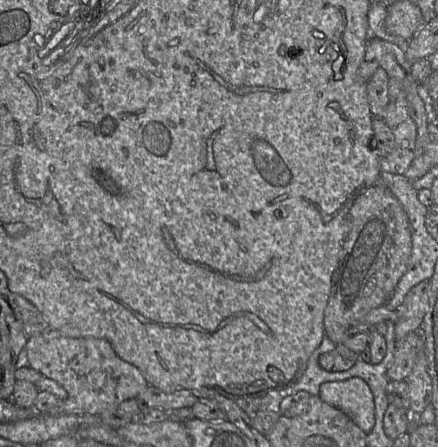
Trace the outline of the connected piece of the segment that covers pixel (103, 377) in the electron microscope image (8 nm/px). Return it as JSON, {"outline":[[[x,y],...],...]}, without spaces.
{"outline":[[[50,328],[38,335],[32,336],[25,345],[28,366],[42,376],[54,380],[62,386],[68,396],[61,401],[60,415],[96,415],[113,409],[129,399],[136,398],[149,385],[141,372],[132,364],[123,361],[114,352],[112,346],[104,339],[71,338]]]}

